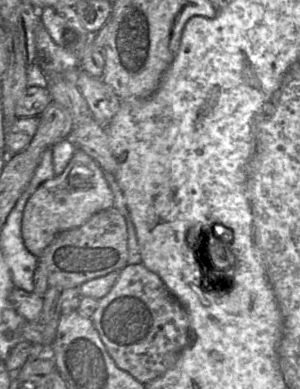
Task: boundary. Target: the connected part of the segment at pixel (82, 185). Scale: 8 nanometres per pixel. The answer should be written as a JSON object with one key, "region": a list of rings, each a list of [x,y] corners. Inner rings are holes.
{"region":[[[76,148],[63,173],[41,184],[29,198],[23,213],[22,237],[26,248],[40,257],[60,232],[85,224],[94,214],[114,205],[114,196],[99,164]]]}

